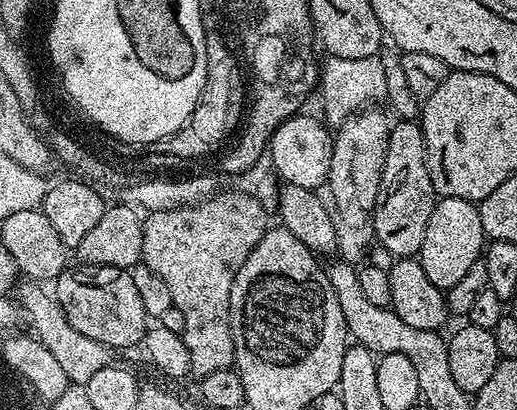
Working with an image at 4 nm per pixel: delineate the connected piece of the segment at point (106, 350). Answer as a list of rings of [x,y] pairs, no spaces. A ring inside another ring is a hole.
[[[24,284],[21,285],[19,305],[22,307],[22,314],[28,317],[28,322],[32,325],[31,333],[50,350],[54,360],[58,360],[58,365],[62,368],[62,372],[66,372],[69,383],[83,384],[90,380],[90,376],[94,376],[94,372],[100,371],[102,368],[113,365],[113,351],[106,344],[102,344],[98,340],[90,340],[90,336],[82,336],[82,332],[78,332],[78,328],[74,328],[70,324],[70,320],[66,320],[66,316],[61,312],[60,305],[54,301],[53,295],[44,291],[45,287],[40,284]]]

